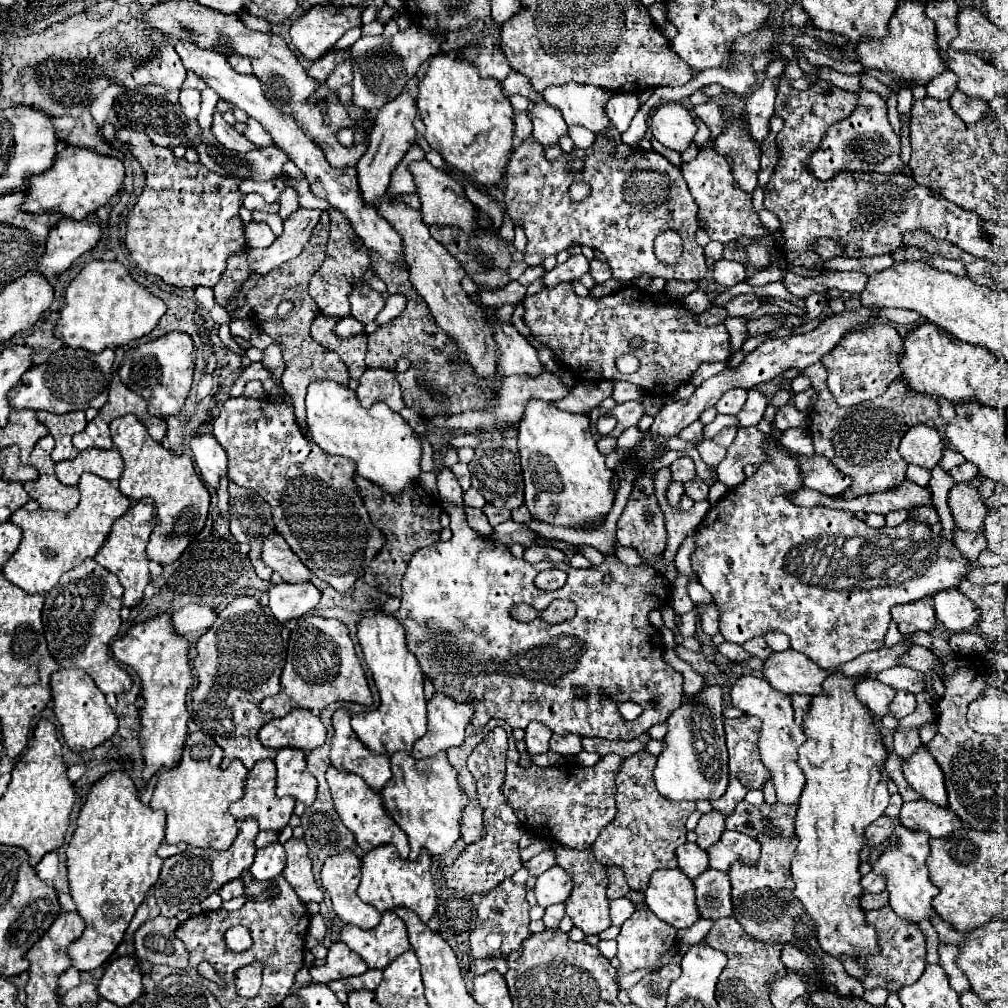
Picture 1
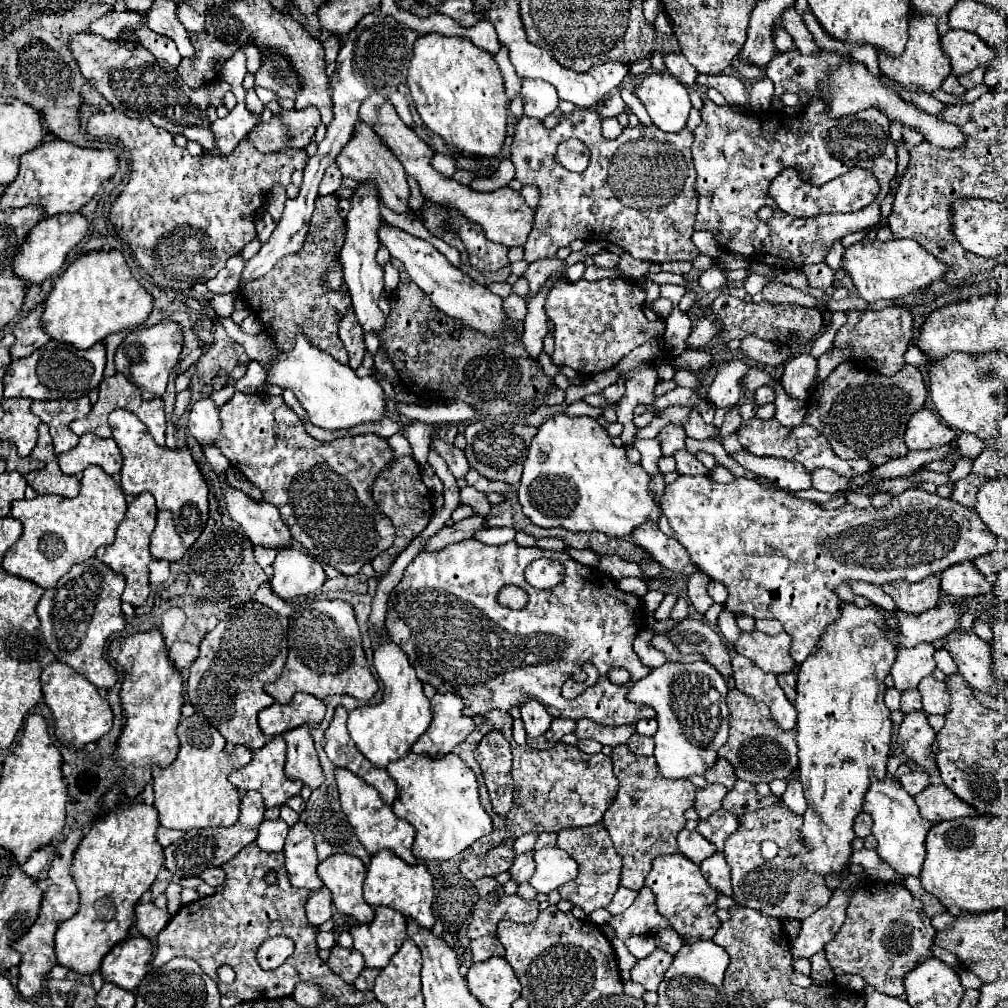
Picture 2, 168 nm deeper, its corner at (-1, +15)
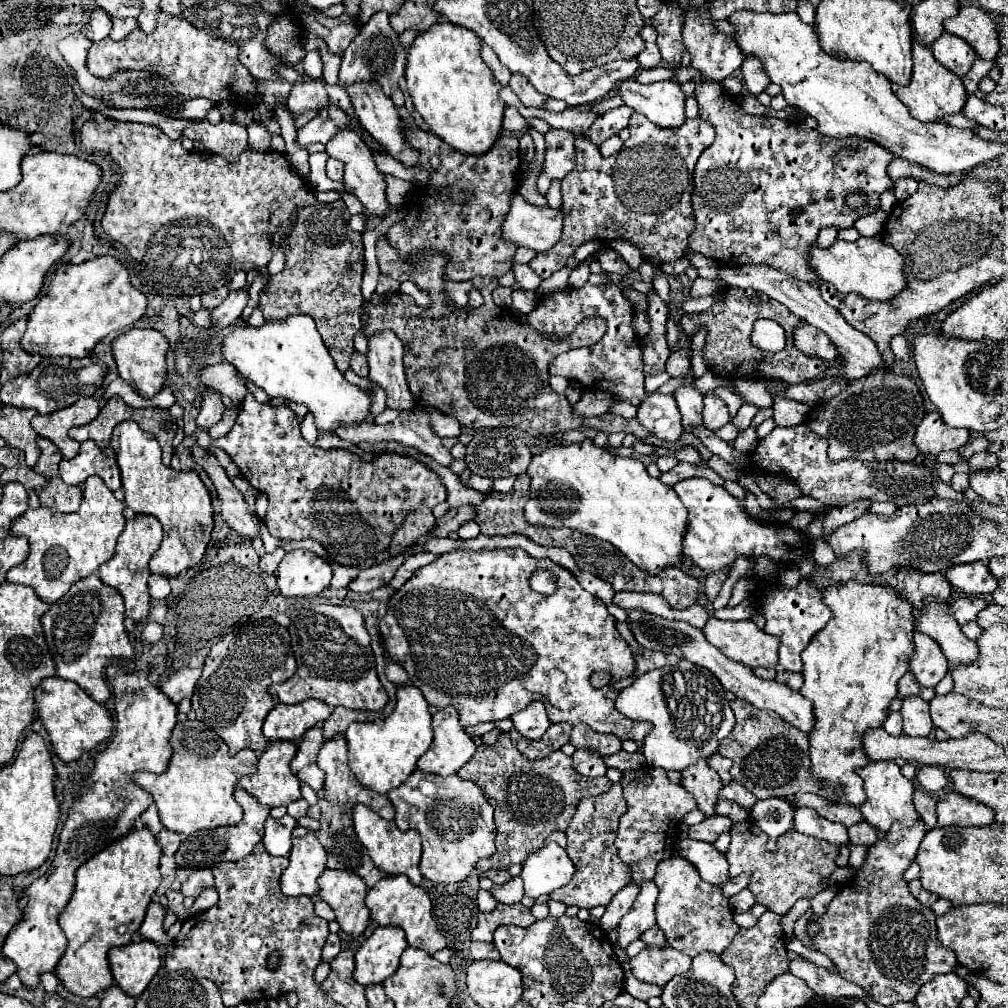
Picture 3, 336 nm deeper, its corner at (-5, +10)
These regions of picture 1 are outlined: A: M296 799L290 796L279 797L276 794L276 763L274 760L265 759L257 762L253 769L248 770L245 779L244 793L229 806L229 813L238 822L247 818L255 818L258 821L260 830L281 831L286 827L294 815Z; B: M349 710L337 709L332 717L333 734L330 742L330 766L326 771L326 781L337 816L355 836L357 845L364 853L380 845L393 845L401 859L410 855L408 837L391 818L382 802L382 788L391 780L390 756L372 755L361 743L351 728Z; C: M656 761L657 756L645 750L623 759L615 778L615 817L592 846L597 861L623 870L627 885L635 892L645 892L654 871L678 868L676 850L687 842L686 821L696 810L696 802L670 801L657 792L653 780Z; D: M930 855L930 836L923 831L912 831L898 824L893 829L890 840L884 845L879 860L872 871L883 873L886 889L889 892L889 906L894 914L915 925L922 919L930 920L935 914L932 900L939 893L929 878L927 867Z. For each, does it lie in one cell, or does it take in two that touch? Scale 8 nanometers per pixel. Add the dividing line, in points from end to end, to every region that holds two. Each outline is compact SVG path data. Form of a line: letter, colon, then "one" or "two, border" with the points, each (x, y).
A: one
B: two, border (330, 766), (332, 765), (339, 770), (357, 774), (370, 788), (381, 794)
C: one
D: one

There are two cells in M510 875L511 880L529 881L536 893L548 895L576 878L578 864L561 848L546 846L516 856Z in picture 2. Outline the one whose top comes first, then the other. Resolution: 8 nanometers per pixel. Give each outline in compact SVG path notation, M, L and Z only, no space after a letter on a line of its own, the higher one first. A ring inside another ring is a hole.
M546 846L534 851L536 866L529 883L536 893L549 894L578 875L578 864L566 851L554 846Z
M533 850L516 856L514 865L510 868L511 880L516 880L519 883L529 881L529 878L534 875L535 866L536 861Z

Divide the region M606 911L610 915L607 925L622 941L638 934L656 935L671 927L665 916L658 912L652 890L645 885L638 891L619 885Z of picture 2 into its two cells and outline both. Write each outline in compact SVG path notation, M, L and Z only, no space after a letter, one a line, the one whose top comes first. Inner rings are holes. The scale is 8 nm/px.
M619 885L618 890L614 894L612 901L606 906L606 911L609 915L618 915L624 910L627 910L629 906L636 899L637 890L626 888L625 886Z
M645 885L637 891L636 899L629 908L621 914L611 915L607 925L622 941L638 936L638 934L656 935L671 927L665 916L661 916L658 912L652 890Z

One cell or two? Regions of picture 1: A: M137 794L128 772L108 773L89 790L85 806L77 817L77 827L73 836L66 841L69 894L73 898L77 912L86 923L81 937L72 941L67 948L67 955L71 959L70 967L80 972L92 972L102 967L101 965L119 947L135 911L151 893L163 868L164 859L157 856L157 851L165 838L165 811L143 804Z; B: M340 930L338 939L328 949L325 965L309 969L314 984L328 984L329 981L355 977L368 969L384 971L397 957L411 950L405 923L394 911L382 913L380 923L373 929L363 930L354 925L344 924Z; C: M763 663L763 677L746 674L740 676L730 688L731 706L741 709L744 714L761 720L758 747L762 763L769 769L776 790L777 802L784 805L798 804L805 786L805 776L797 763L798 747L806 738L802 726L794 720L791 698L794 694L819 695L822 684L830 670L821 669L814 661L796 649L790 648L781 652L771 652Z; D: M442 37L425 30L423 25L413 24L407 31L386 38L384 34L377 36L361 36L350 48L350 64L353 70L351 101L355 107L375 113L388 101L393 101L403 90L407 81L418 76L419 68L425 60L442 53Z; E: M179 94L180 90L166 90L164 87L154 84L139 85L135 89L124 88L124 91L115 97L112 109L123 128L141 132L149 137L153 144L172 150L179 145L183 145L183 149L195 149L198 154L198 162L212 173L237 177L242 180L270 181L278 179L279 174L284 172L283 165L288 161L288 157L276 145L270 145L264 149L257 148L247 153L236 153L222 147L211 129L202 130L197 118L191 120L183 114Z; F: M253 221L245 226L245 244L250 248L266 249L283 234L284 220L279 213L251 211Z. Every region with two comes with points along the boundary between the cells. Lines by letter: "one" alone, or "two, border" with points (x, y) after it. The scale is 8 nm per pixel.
A: one
B: two, border (338, 939), (352, 950), (368, 968)
C: two, border (763, 676), (774, 688), (789, 696)
D: one
E: one
F: two, border (253, 221), (263, 221), (277, 236)

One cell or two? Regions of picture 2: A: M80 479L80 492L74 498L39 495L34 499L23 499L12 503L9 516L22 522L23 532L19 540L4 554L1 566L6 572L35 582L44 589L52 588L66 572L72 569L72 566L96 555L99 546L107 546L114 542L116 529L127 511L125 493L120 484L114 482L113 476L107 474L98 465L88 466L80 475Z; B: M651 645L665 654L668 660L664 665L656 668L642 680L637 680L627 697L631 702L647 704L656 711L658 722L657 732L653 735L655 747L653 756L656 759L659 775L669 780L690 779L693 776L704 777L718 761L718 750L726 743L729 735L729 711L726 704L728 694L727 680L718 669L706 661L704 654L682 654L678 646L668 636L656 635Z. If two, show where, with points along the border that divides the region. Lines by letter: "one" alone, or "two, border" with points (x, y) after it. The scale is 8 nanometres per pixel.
A: one
B: two, border (668, 661), (687, 662), (705, 661)

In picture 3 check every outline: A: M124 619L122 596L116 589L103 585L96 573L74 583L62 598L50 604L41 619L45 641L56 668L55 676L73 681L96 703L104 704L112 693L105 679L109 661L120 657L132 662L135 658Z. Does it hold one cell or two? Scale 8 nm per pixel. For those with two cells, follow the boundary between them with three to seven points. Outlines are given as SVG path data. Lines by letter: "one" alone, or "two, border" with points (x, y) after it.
A: one

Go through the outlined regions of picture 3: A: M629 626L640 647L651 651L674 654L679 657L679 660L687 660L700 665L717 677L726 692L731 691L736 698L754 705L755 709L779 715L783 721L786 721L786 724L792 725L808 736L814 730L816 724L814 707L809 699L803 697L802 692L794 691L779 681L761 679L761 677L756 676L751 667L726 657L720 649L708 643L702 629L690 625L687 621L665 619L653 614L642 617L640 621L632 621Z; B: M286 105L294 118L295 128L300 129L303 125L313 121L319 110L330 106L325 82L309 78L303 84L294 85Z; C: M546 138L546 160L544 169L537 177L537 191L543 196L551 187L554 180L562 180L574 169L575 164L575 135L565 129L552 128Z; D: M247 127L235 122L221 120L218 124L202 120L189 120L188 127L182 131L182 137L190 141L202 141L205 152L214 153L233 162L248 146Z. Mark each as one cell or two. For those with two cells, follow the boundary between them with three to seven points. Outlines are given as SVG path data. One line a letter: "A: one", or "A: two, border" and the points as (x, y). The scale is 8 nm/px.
A: one
B: two, border (318, 110), (314, 108), (300, 113), (291, 112)
C: one
D: one

